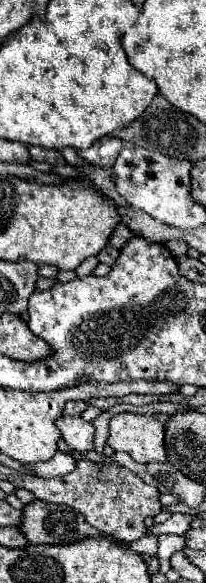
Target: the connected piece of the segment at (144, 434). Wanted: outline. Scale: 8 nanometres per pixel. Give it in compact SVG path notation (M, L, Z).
M118 413L110 419L108 445L128 453L136 463L164 463L164 427L166 419L160 415Z

